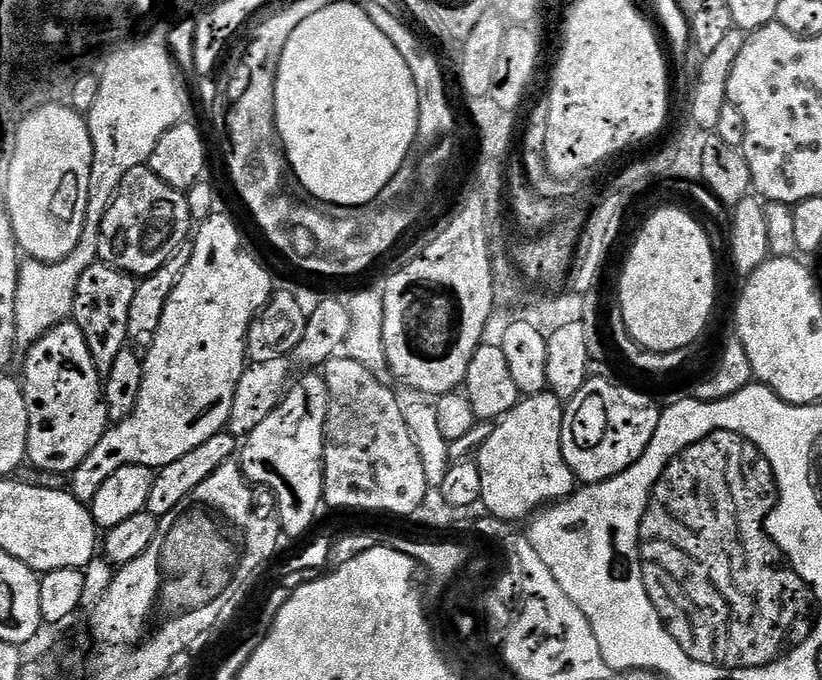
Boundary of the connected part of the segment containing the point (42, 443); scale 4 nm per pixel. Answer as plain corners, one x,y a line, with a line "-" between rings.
65,322
54,326
44,335
41,340
34,341
27,349
28,357
24,360
24,378
22,377
22,385
26,400
26,409
29,414
29,436
28,436
28,453
27,463
33,464
36,468
41,468
44,472
64,472
70,474
77,466
79,466
86,458
86,454
90,454
90,450
94,450
94,446
98,446
98,442
108,431
110,421
108,418
108,407
104,401
104,385
102,383
102,373
96,369
94,358
90,354
90,346
86,346
86,338
82,334
82,330
75,322

